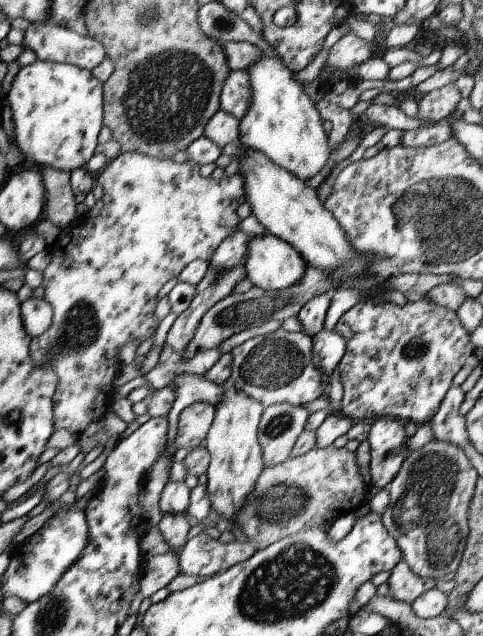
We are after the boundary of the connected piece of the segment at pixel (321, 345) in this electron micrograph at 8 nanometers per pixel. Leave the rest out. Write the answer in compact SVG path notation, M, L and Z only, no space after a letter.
M322 327L322 331L312 337L312 361L324 377L332 375L344 353L346 339L338 331L328 331L328 327Z

